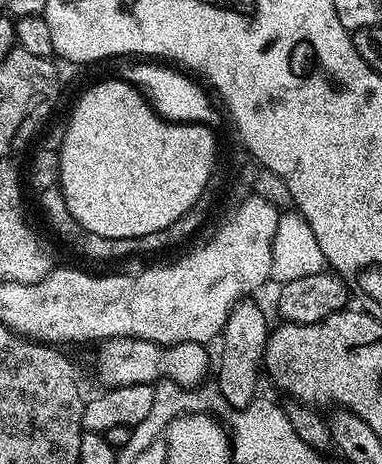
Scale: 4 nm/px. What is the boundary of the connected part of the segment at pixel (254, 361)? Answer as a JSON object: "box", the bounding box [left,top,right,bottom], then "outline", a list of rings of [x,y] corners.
{"box":[216,300,270,410],"outline":[[[240,300],[230,310],[220,335],[220,343],[222,342],[220,358],[216,360],[216,366],[218,362],[218,383],[216,383],[216,389],[223,398],[225,405],[227,407],[230,405],[230,408],[234,410],[244,410],[255,399],[256,393],[253,391],[258,382],[258,370],[260,374],[262,361],[265,357],[266,341],[269,338],[270,326],[266,324],[263,312],[250,301],[252,300]]]}

